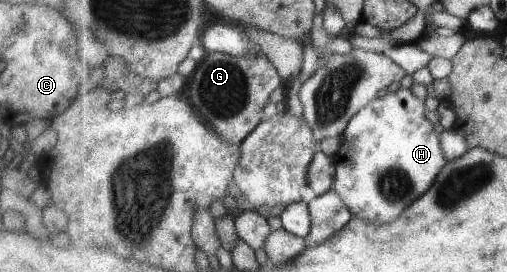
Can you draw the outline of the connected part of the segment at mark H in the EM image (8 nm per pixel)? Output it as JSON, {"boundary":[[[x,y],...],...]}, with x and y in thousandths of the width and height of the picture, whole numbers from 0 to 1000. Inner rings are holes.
{"boundary":[[[807,327],[763,338],[757,353],[730,371],[680,471],[673,496],[671,544],[661,563],[663,640],[657,695],[675,724],[694,787],[726,816],[765,824],[779,813],[797,776],[822,739],[864,658],[866,636],[882,607],[870,493],[838,423],[838,375]]]}

